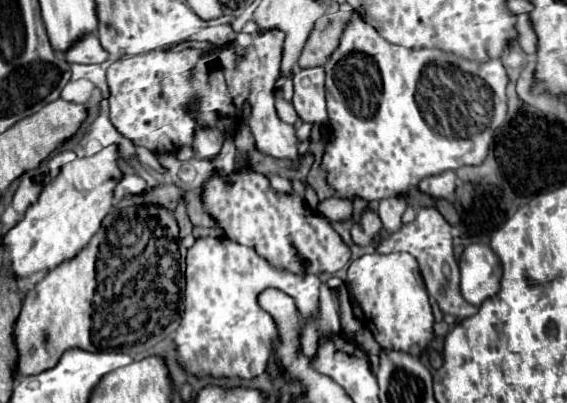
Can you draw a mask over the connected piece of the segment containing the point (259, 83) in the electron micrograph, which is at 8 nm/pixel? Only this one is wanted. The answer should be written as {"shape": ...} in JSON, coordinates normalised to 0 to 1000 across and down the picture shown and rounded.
{"shape":[[[466,72],[448,82],[444,107],[437,117],[406,117],[374,107],[370,127],[356,127],[346,117],[328,117],[317,127],[303,127],[310,112],[296,112],[289,122],[275,122],[265,132],[247,132],[236,141],[219,141],[201,151],[190,166],[190,216],[194,216],[194,300],[198,310],[226,340],[236,360],[261,365],[275,385],[289,380],[289,355],[303,365],[332,360],[335,355],[335,310],[339,295],[332,290],[332,275],[339,270],[374,270],[384,285],[402,285],[409,295],[430,295],[427,266],[430,256],[441,261],[441,285],[434,290],[434,305],[448,335],[451,370],[462,385],[476,385],[490,395],[519,400],[526,387],[526,340],[519,310],[501,305],[490,295],[487,280],[487,206],[497,191],[497,117],[501,117],[504,87],[494,72]]]}

